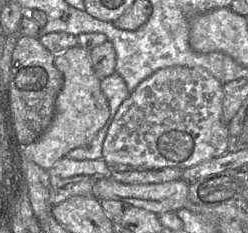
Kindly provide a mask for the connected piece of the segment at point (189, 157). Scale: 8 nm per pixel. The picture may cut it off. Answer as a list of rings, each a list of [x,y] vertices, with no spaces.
[[[172,66],[159,69],[141,81],[119,106],[102,145],[102,159],[107,163],[145,169],[195,166],[230,150],[232,140],[222,111],[224,84],[201,67]]]

